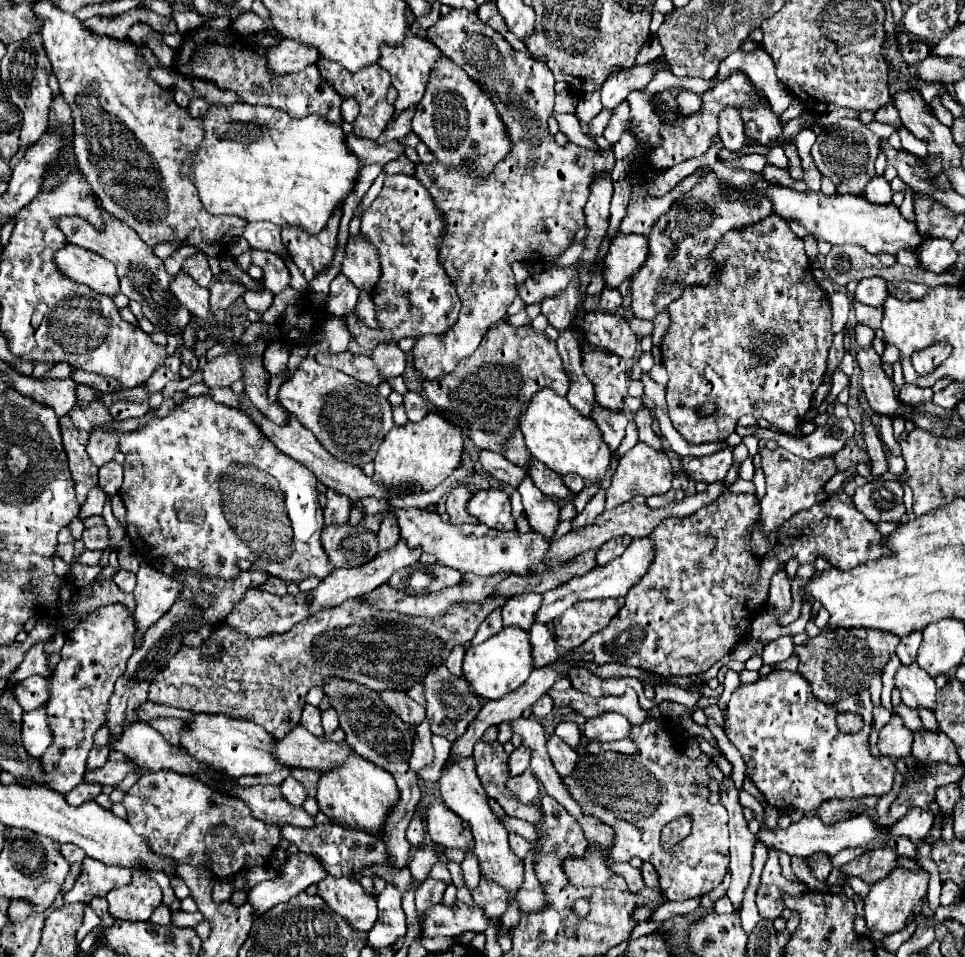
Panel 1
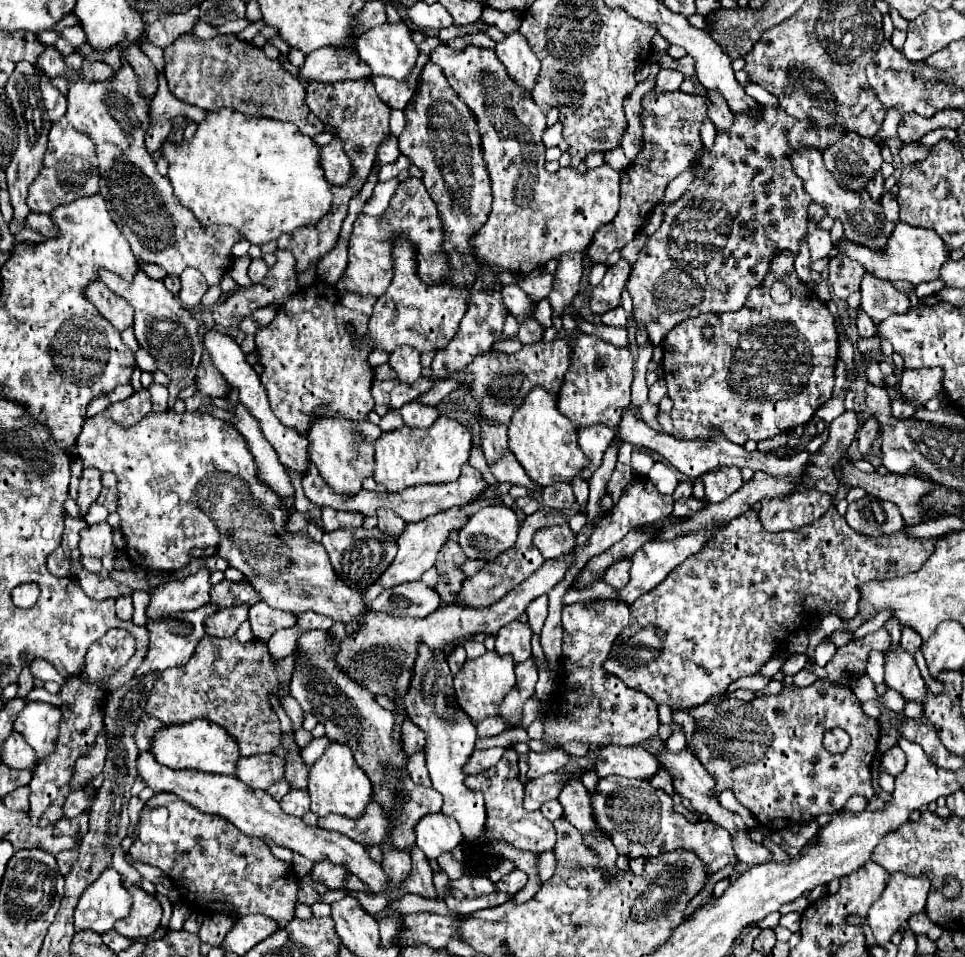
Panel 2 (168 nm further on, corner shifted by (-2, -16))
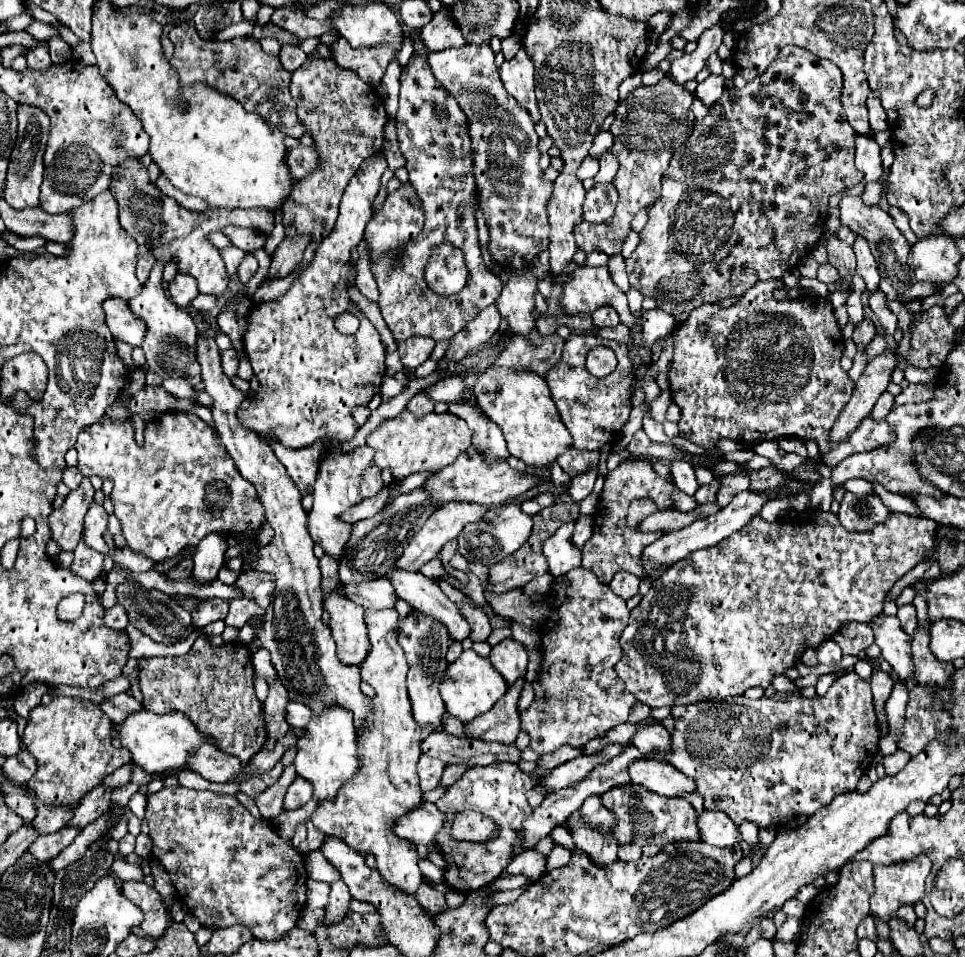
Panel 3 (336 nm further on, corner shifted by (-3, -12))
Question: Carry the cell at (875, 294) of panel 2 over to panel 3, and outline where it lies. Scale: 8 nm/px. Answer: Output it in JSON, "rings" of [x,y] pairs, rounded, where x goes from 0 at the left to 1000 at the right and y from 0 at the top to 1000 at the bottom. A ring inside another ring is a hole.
{"rings":[[[893,247],[887,249],[887,253],[885,253],[883,259],[885,259],[887,272],[889,272],[887,284],[895,290],[897,303],[899,303],[902,307],[906,307],[906,305],[912,301],[912,284],[910,284],[910,280],[908,280],[908,272],[906,272],[906,268],[904,268],[904,263],[902,263],[897,251],[893,251]]]}

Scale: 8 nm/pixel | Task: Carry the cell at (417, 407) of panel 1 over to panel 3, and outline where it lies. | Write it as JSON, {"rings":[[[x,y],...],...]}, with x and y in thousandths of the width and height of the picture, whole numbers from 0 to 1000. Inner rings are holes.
{"rings":[[[431,412],[431,414],[423,420],[421,428],[423,428],[425,433],[429,433],[429,435],[437,437],[437,435],[441,435],[441,433],[450,431],[450,420],[448,420],[444,414],[433,414],[433,412]]]}

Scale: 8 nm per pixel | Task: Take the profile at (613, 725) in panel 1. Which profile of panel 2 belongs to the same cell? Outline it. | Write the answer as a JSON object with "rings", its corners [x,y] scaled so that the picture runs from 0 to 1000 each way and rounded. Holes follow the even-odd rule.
{"rings":[[[664,777],[662,780],[627,780],[619,788],[617,807],[621,813],[631,809],[675,815],[683,807],[681,792],[673,788]]]}

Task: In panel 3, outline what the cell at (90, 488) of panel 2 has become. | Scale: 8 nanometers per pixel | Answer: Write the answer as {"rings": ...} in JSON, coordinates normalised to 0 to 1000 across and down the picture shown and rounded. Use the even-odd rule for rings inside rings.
{"rings":[[[91,499],[85,502],[85,506],[70,516],[64,531],[56,533],[52,537],[52,554],[54,564],[58,564],[64,575],[77,575],[83,566],[85,552],[87,552],[87,537],[91,535],[91,529],[97,525],[97,508]]]}

